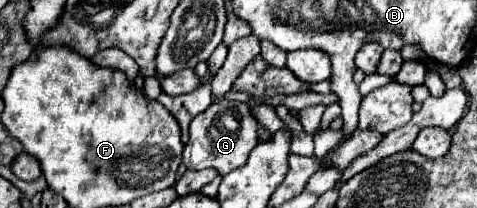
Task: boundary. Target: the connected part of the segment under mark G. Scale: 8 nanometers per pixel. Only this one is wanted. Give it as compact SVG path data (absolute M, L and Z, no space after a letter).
M222 100L216 104L210 104L202 114L198 114L190 124L190 140L184 146L184 158L186 168L190 170L204 170L214 168L220 176L240 168L246 164L248 154L258 144L258 120L250 114L250 108L244 102L234 100Z

